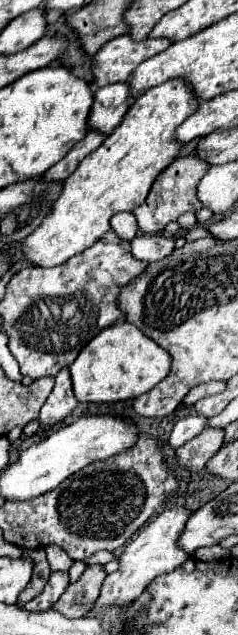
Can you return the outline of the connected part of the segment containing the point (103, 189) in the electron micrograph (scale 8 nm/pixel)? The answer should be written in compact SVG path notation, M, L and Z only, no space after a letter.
M181 79L167 81L145 91L133 101L119 127L89 153L75 173L63 181L59 199L45 215L43 223L21 241L25 261L33 267L55 267L71 255L87 249L99 235L111 229L109 219L119 211L133 211L141 205L155 177L175 161L181 147L167 147L167 139L175 135L175 127L195 111L199 101Z

